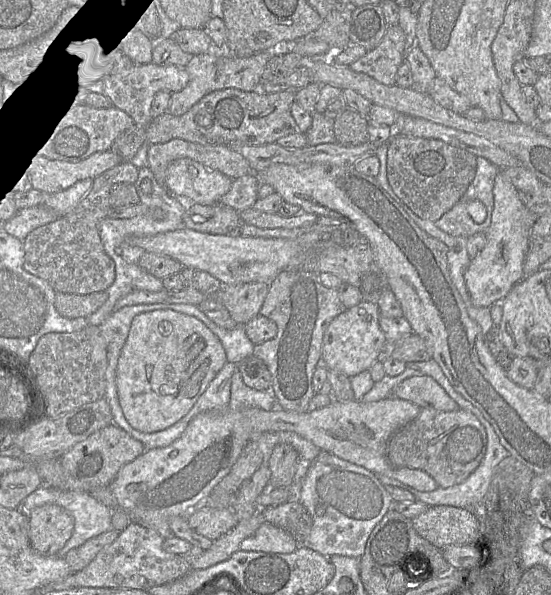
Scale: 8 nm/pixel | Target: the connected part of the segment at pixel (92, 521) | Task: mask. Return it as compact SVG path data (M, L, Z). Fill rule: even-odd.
M42 484L23 500L20 509L30 512L45 504L59 505L69 511L74 518L73 533L57 554L60 558L64 558L70 550L81 546L87 540L112 529L112 511L88 492L56 489Z

